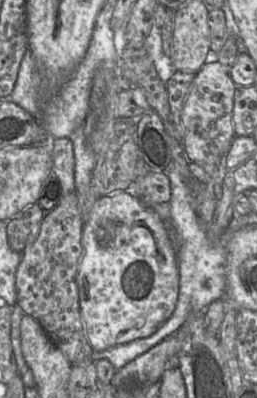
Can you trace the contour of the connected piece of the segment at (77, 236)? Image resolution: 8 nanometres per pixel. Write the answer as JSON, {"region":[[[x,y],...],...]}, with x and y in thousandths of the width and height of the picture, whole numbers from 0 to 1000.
{"region":[[[245,480],[230,513],[171,538],[152,593],[86,633],[62,681],[66,766],[163,819],[280,917],[358,910],[366,887],[315,796],[296,706],[323,638],[323,565],[300,487]]]}

